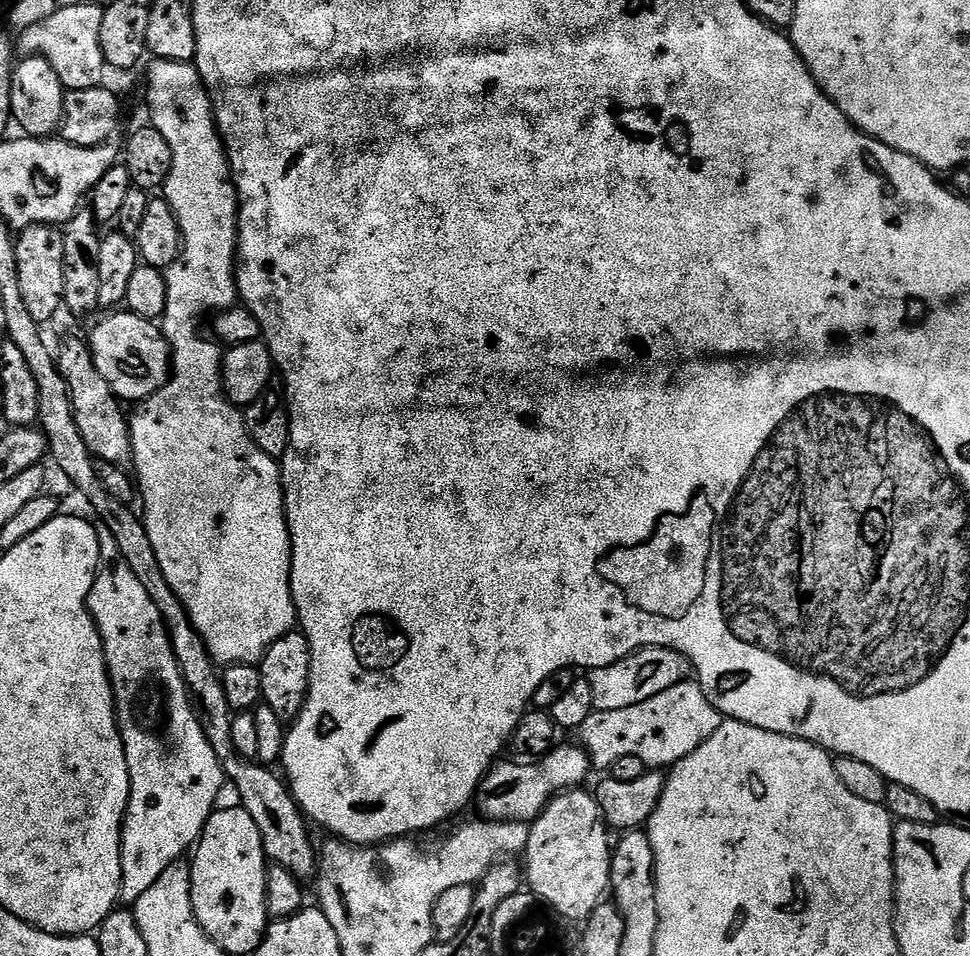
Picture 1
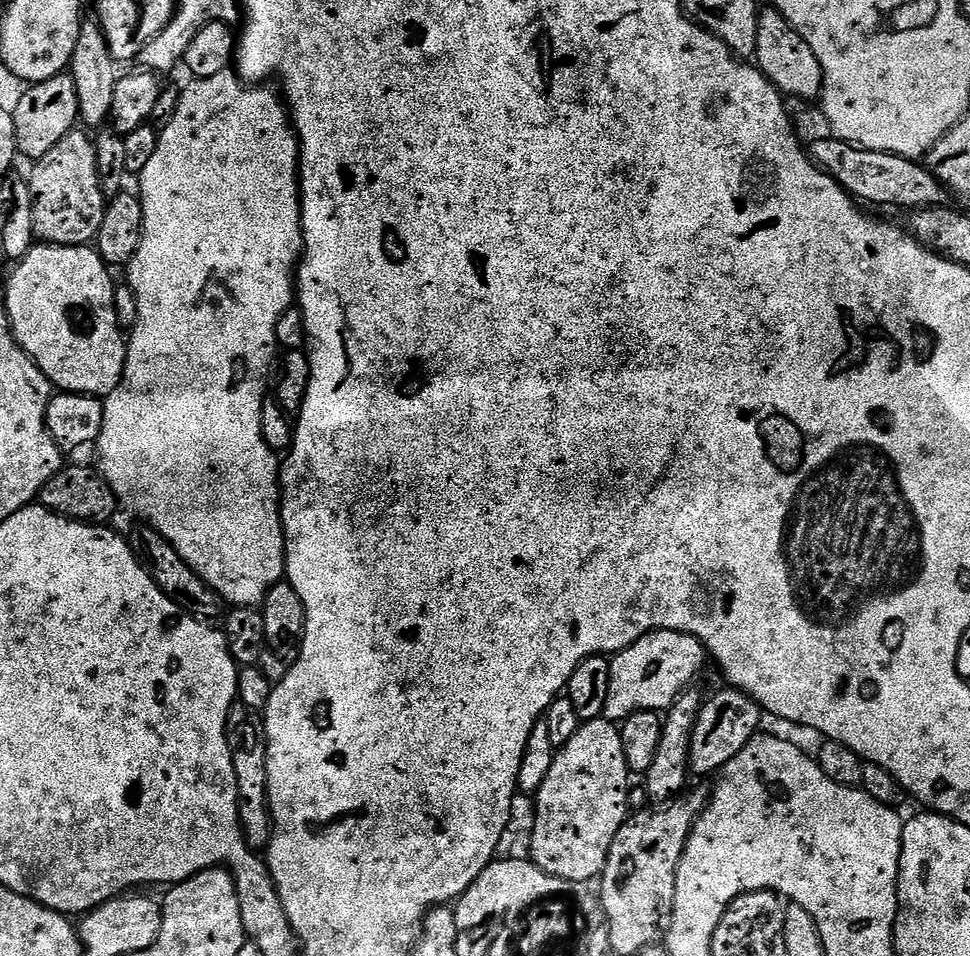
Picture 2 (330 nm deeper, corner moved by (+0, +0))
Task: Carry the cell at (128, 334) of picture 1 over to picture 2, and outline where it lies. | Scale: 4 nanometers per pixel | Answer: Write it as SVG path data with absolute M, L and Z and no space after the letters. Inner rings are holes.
M37 243L15 265L8 280L8 320L22 350L46 374L53 389L77 392L79 396L103 398L110 395L124 376L128 357L125 329L120 327L114 306L117 281L112 281L109 265L92 246L58 246Z

